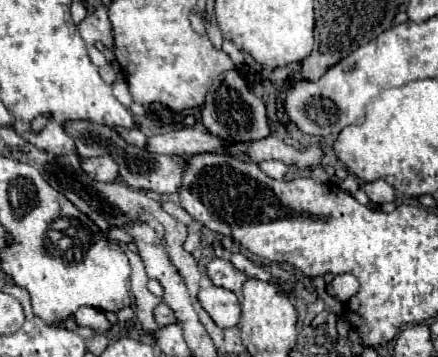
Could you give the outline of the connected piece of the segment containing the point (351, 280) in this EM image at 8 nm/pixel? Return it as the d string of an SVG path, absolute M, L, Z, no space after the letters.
M338 274L332 282L326 284L326 292L340 302L348 302L360 288L360 282L354 274Z

